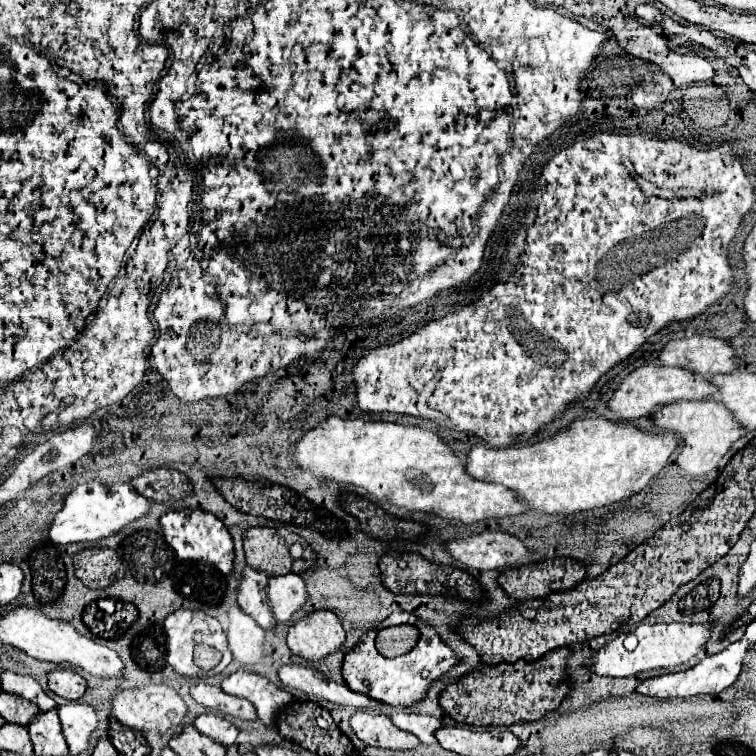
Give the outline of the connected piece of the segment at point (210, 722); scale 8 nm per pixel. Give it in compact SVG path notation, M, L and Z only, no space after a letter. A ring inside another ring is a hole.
M217 714L197 716L197 718L193 720L193 726L195 726L201 734L217 740L217 742L223 744L223 746L235 744L235 738L237 738L237 734L239 734L239 728L237 728L235 724L231 724L227 718L217 716Z

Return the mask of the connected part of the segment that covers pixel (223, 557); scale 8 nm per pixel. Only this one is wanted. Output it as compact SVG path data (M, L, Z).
M199 508L169 510L159 518L163 536L167 544L175 550L179 560L203 560L203 562L231 562L233 560L233 540L227 528L211 512Z

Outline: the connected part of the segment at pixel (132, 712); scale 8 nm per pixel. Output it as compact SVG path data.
M151 684L147 688L135 688L135 690L121 690L113 696L111 700L111 714L117 716L117 720L121 720L123 724L127 724L129 728L137 728L141 732L165 732L169 728L179 730L181 728L181 720L187 712L185 702L181 700L181 696L165 686L165 684Z

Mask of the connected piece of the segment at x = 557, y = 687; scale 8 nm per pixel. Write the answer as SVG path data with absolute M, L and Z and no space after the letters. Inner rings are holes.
M559 648L547 652L535 662L517 660L513 664L501 662L497 666L481 664L477 670L463 674L455 684L449 684L439 694L439 704L455 722L469 726L511 726L521 722L531 722L543 718L547 712L555 710L569 686L563 682L565 660L571 656L569 648ZM525 674L533 674L535 680L529 684Z

